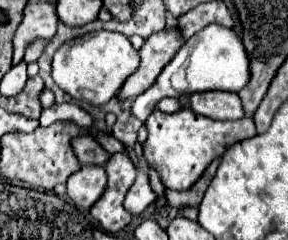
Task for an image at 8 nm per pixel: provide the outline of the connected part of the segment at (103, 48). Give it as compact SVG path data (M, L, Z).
M91 32L81 38L73 38L65 42L53 56L53 80L77 102L87 102L93 106L101 106L109 102L123 82L137 70L139 52L131 46L129 38L119 32Z

